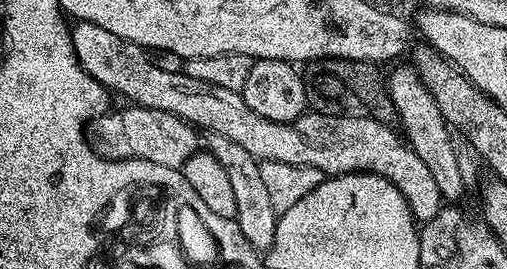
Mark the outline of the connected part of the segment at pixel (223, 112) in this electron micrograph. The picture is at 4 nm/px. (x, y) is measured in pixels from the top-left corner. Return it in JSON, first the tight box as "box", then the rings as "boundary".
{"box":[70,22,444,223],"boundary":[[[77,22],[70,30],[70,38],[76,59],[84,71],[88,71],[88,75],[92,75],[92,79],[100,82],[111,94],[119,93],[127,97],[127,102],[168,111],[199,131],[224,135],[244,147],[249,155],[260,162],[275,161],[298,167],[314,167],[325,175],[380,175],[402,192],[418,223],[431,221],[444,207],[444,198],[440,187],[436,187],[436,178],[432,171],[428,171],[420,155],[416,155],[416,151],[412,151],[412,147],[397,132],[394,134],[395,130],[391,126],[380,123],[372,116],[345,117],[307,111],[294,121],[269,121],[256,115],[256,111],[244,103],[241,93],[192,79],[185,71],[176,74],[164,71],[141,45],[120,39],[120,35],[112,35],[112,31],[96,27],[96,23]]]}

